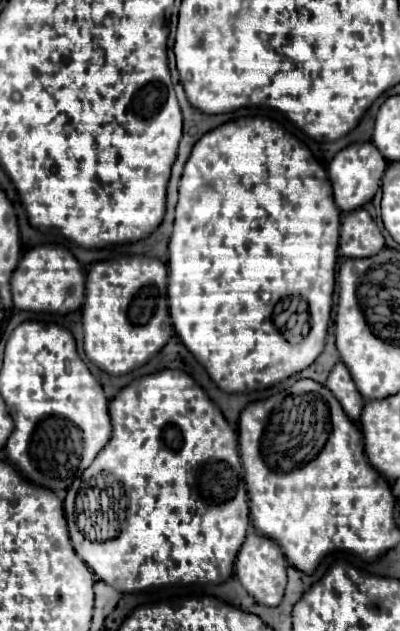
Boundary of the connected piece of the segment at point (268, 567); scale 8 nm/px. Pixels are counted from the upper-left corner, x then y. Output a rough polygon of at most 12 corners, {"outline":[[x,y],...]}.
{"outline":[[254,531],[236,557],[236,577],[260,605],[280,605],[288,561]]}

